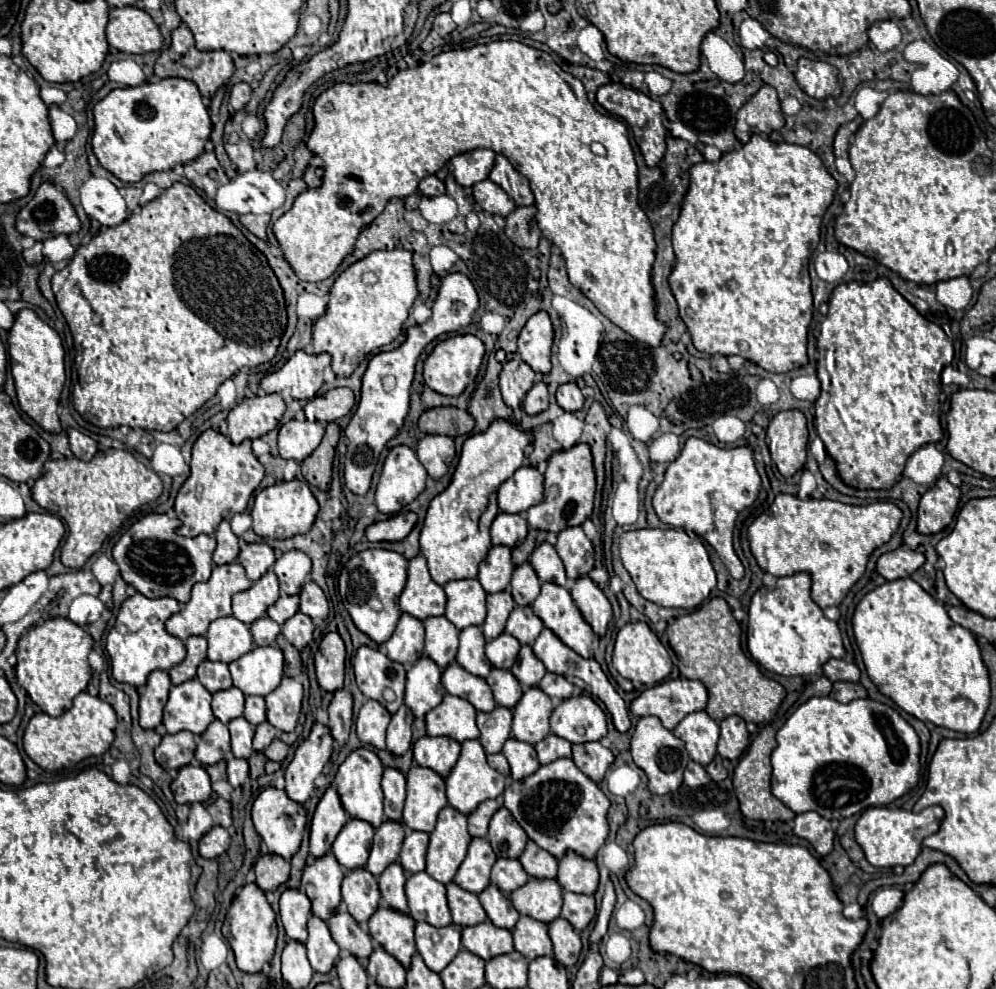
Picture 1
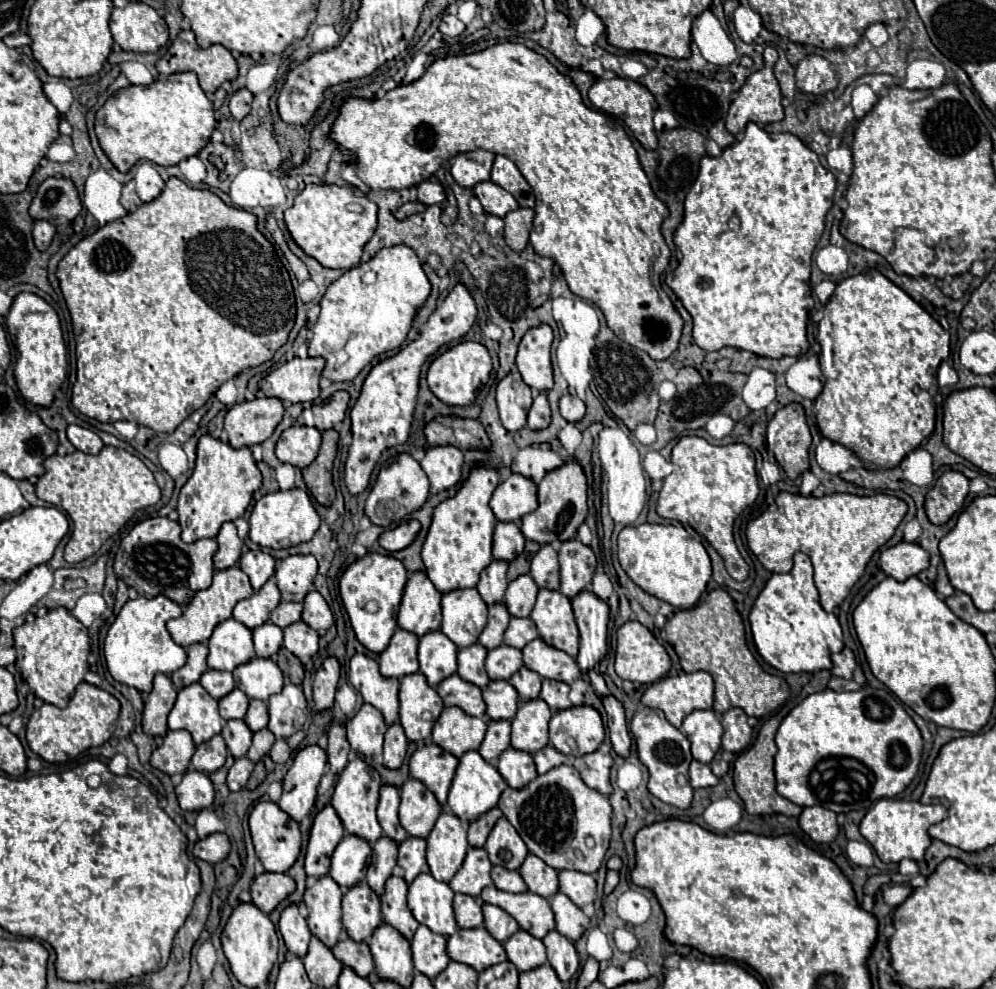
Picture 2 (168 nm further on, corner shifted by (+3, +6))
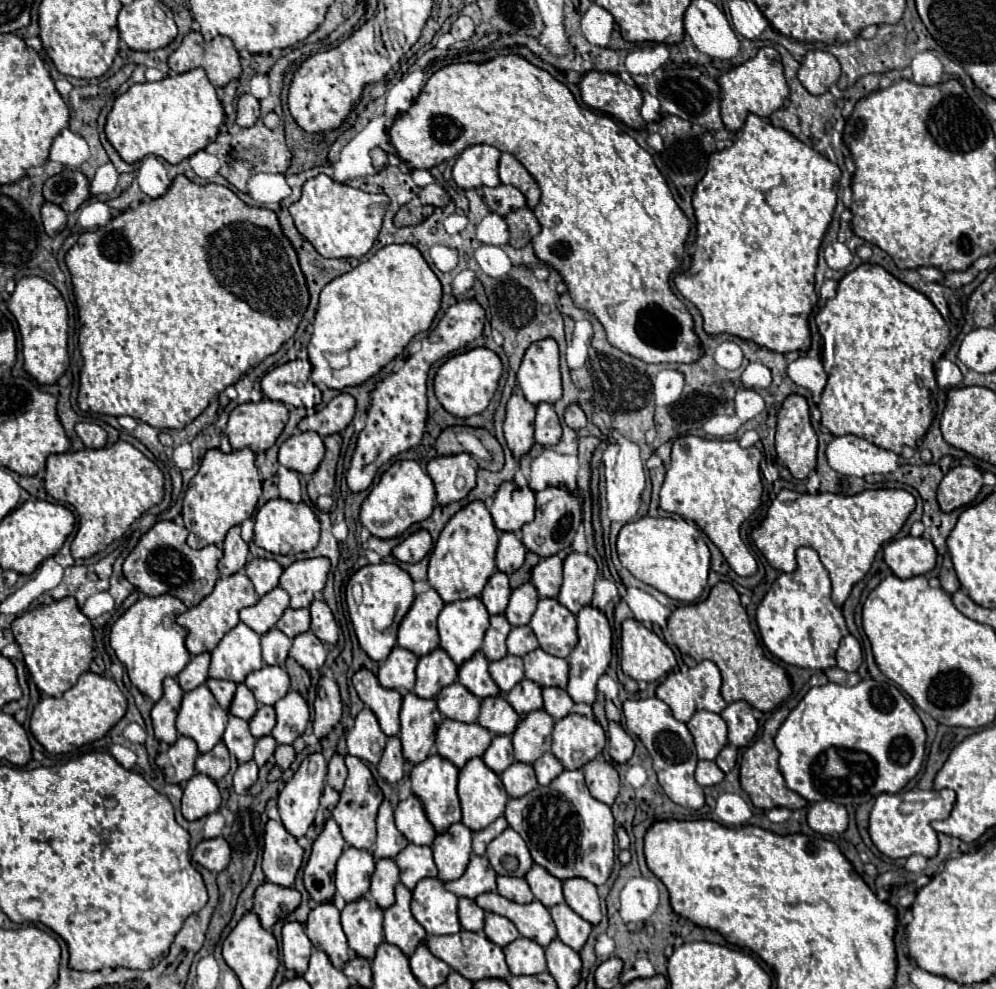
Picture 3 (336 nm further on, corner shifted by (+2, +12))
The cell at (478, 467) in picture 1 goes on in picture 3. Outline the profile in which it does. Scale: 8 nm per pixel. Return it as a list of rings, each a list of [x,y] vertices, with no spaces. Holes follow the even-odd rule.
[[[481,500],[463,506],[441,530],[429,556],[429,584],[439,592],[443,602],[455,602],[479,596],[487,578],[495,572],[495,550],[499,534],[493,518]]]

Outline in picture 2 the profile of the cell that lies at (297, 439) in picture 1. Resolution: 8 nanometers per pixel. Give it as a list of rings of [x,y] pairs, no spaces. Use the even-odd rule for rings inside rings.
[[[294,424],[292,428],[284,430],[276,444],[278,460],[292,464],[300,470],[312,464],[312,460],[318,456],[318,450],[320,450],[320,432],[316,428],[306,428],[300,424]]]

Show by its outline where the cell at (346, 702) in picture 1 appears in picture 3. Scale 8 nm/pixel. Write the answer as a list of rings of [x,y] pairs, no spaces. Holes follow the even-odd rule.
[[[335,752],[329,760],[329,772],[327,772],[327,784],[331,784],[337,792],[343,788],[343,782],[347,778],[347,766],[343,762],[343,756]]]

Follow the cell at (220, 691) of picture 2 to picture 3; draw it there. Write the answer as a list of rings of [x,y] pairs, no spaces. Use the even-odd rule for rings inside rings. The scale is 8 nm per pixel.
[[[209,678],[207,680],[207,686],[209,690],[213,692],[213,696],[217,698],[217,702],[227,710],[231,700],[233,700],[233,694],[237,690],[237,684],[235,682],[227,682],[227,680],[217,680],[217,678]]]

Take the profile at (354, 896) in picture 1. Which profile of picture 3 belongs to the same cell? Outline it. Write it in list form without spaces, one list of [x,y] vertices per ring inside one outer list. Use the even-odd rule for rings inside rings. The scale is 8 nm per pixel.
[[[359,898],[343,908],[341,926],[347,934],[349,948],[357,956],[371,960],[383,942],[383,910],[371,898]]]

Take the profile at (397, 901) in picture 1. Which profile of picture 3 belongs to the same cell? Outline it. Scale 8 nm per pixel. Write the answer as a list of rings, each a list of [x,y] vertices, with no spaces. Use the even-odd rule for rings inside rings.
[[[399,882],[399,886],[395,888],[395,906],[385,910],[383,920],[385,940],[389,944],[399,946],[407,956],[413,954],[419,940],[427,938],[425,928],[411,914],[409,902],[411,902],[411,890]]]

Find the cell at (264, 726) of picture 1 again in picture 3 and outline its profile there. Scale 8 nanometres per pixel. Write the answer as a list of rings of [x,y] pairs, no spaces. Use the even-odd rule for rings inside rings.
[[[271,734],[263,736],[263,738],[257,738],[257,742],[255,742],[255,756],[253,756],[257,766],[263,766],[273,756],[275,746],[277,746],[277,742],[275,742],[275,738]]]

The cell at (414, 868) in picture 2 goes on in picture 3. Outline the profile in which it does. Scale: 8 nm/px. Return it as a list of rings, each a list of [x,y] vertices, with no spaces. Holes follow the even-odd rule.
[[[407,844],[397,856],[395,862],[401,870],[401,882],[413,890],[421,878],[437,876],[437,866],[433,862],[433,852],[429,846]]]

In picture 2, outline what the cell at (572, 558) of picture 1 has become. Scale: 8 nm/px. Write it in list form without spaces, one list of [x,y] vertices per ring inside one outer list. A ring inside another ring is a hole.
[[[568,540],[562,542],[558,560],[560,560],[560,582],[562,582],[560,592],[572,600],[592,582],[596,570],[596,556],[588,546],[580,544],[578,540]]]

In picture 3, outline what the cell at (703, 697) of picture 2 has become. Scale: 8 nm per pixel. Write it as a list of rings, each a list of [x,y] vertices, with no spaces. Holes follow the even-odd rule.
[[[703,660],[695,668],[689,668],[687,674],[683,674],[683,672],[669,672],[667,678],[657,686],[655,696],[659,700],[663,700],[671,708],[673,716],[679,722],[687,722],[693,716],[693,712],[697,712],[697,710],[721,712],[727,704],[721,698],[721,692],[719,690],[721,690],[721,674],[719,674],[719,668],[711,660]]]

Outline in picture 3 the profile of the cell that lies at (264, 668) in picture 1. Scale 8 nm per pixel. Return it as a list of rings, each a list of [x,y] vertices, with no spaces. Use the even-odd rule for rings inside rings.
[[[263,664],[263,668],[247,674],[245,686],[253,692],[259,704],[273,706],[279,698],[289,692],[289,676],[281,666]]]

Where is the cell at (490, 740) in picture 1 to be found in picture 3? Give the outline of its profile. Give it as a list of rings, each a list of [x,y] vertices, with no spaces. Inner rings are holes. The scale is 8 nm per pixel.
[[[495,734],[489,748],[483,754],[483,762],[497,774],[501,774],[509,764],[515,762],[511,738],[505,734]]]

